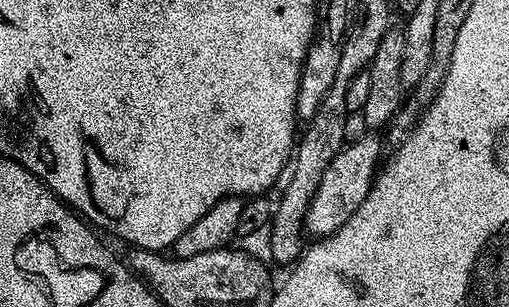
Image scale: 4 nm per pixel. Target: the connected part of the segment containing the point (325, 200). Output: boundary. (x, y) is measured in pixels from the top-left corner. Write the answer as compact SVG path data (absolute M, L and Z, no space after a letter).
M369 132L362 136L362 140L349 142L341 150L334 160L330 160L330 168L322 172L322 180L314 192L314 200L310 200L308 215L304 221L307 233L312 236L327 236L334 234L354 212L368 198L372 190L372 183L376 181L378 171L381 169L380 162L380 137L376 132Z

